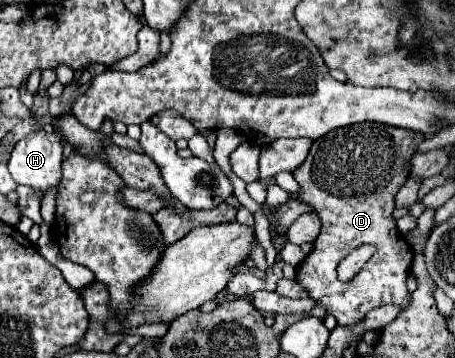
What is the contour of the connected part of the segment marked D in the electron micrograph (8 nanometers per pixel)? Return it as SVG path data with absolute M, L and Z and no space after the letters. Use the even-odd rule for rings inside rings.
M376 122L352 124L352 126L336 128L328 132L326 136L322 136L320 140L314 140L306 162L298 166L298 170L294 172L296 182L302 186L302 192L298 194L298 198L302 202L312 204L322 220L322 230L314 242L314 250L296 268L296 280L308 290L308 294L314 300L318 300L318 304L322 304L328 310L328 314L336 318L340 326L356 326L358 322L366 318L366 314L372 308L378 308L382 304L400 304L402 308L410 304L406 278L410 276L414 254L406 238L400 232L396 236L396 222L392 218L392 212L396 208L394 196L398 194L406 178L410 176L410 160L422 140L424 140L424 134L414 130L404 130L404 128L376 124ZM362 244L376 246L376 252L351 281L338 280L336 268L340 260Z

